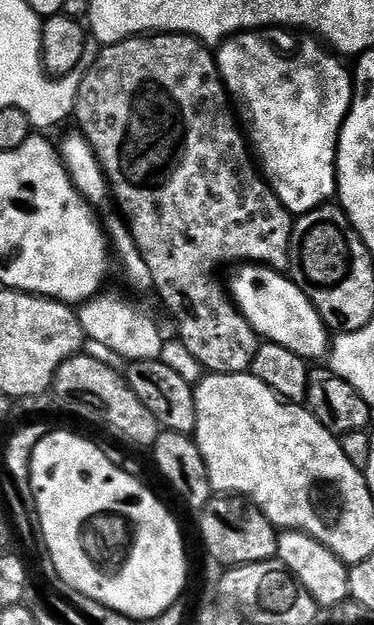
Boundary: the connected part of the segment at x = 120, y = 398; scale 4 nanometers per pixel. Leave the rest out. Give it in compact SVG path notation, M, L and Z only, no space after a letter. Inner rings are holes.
M83 352L75 354L62 368L58 368L52 380L51 393L72 414L109 430L116 438L129 442L132 446L150 448L158 440L162 432L160 421L134 396L134 388L130 388L127 377L121 371L107 367L101 361L92 359Z

